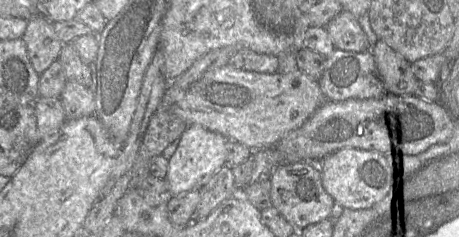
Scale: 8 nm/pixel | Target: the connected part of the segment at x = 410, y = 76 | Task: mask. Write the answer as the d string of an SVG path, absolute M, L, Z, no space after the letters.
M378 39L371 48L385 91L396 94L415 94L419 80L413 73L412 62Z

